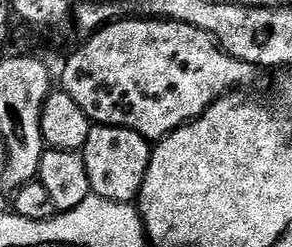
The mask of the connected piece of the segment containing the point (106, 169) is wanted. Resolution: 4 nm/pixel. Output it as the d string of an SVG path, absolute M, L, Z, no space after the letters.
M93 124L83 147L86 175L90 175L92 193L114 203L133 204L142 191L146 171L150 167L153 146L147 137L126 127Z

